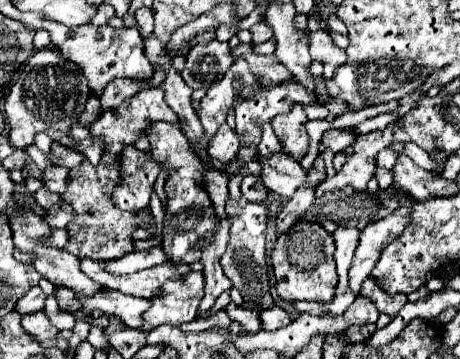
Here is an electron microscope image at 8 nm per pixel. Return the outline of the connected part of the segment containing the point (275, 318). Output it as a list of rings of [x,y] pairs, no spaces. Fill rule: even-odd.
[[[272,307],[272,309],[266,309],[260,313],[260,321],[262,321],[264,331],[274,331],[274,329],[280,329],[282,325],[288,325],[290,317],[284,309]]]

